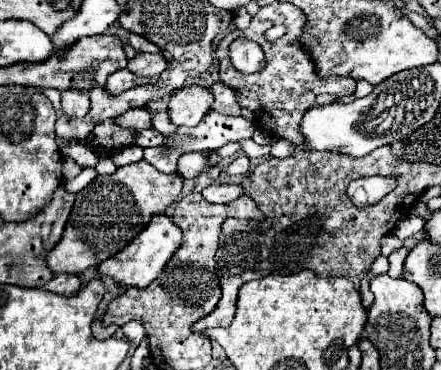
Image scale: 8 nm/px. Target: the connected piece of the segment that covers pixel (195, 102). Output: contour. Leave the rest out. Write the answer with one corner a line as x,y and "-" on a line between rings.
188,86
180,88
172,94
168,102
168,116
174,126
196,126
206,112
210,110
214,96
208,88
202,86

